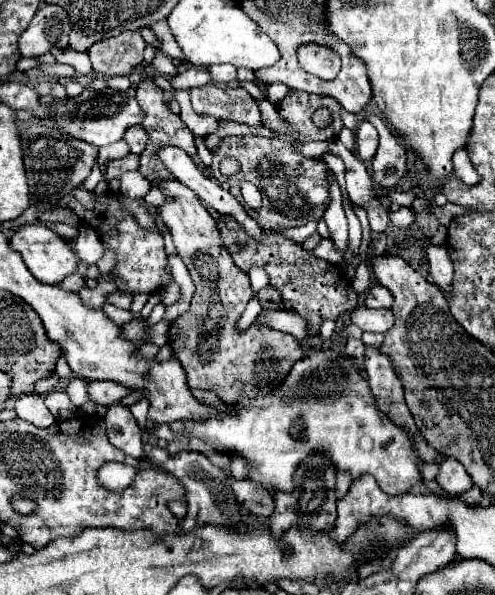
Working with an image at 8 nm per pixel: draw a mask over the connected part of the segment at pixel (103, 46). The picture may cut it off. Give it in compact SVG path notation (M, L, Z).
M122 32L114 38L100 40L90 46L88 56L98 76L126 76L142 64L142 52L146 42L138 32Z

